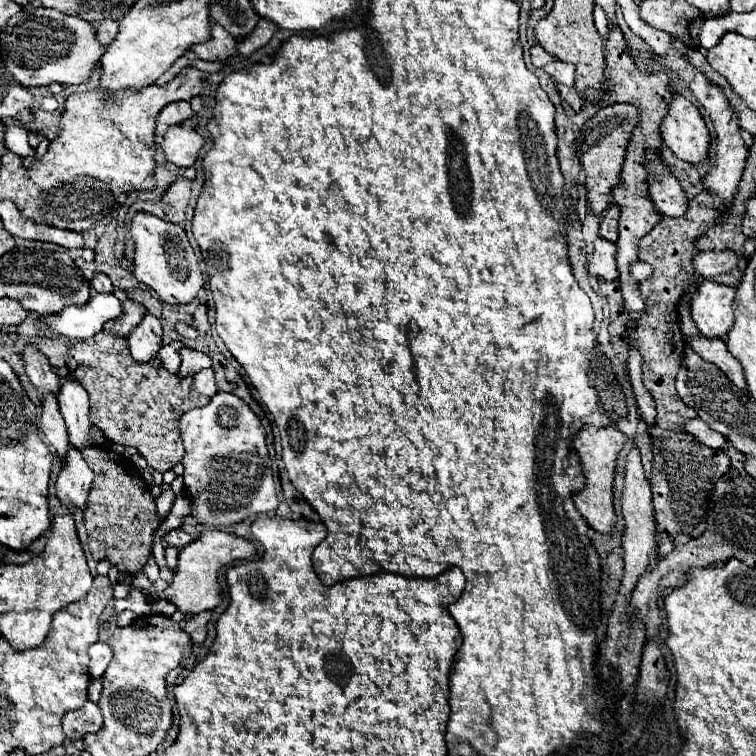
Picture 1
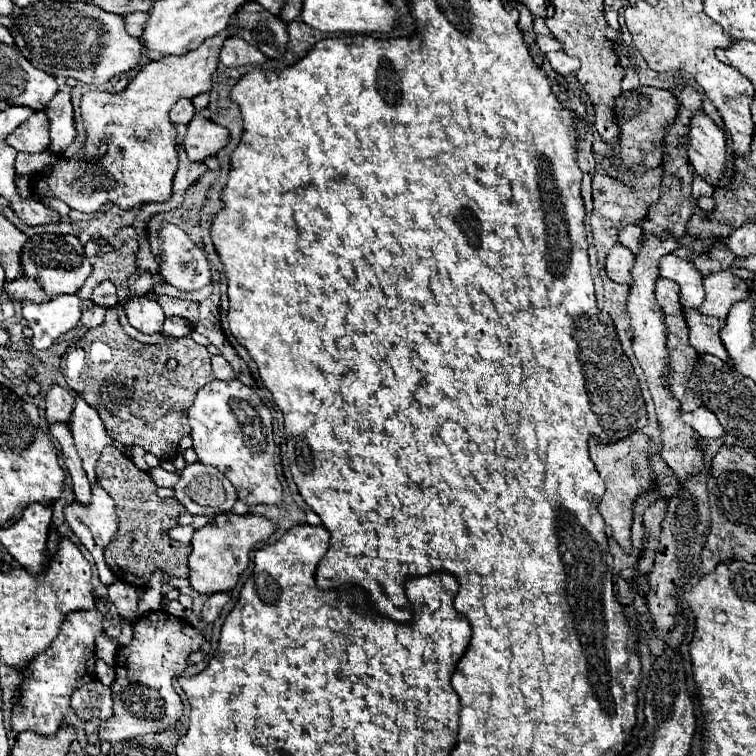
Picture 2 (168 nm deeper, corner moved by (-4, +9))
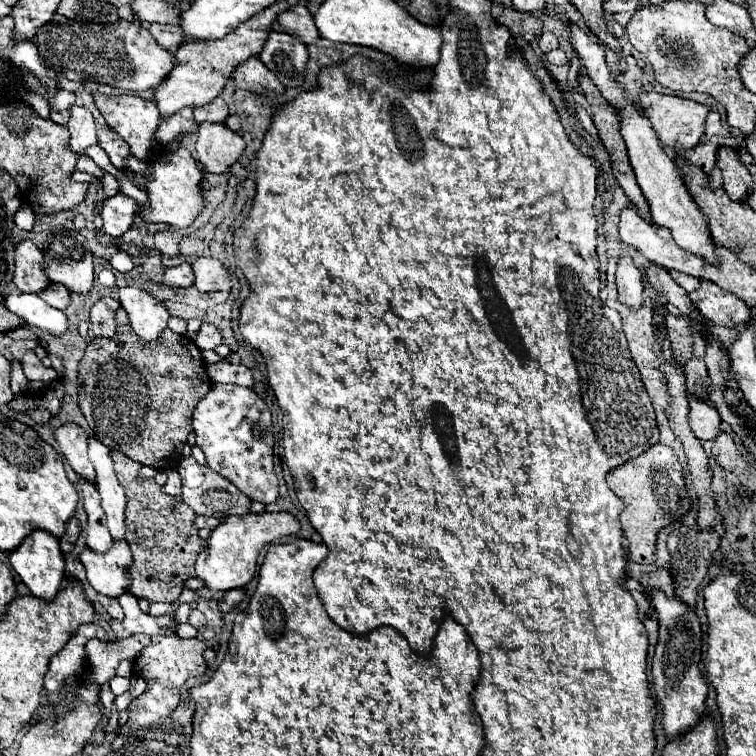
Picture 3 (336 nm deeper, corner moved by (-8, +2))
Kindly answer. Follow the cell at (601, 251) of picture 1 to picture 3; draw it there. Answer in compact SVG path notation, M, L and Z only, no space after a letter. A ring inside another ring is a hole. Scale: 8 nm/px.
M622 257L618 261L616 269L616 287L618 287L618 299L630 309L640 309L644 305L644 285L642 285L642 273L634 265L630 257Z

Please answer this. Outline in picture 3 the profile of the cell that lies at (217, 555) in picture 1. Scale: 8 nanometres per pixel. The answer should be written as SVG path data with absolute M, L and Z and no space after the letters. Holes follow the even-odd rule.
M286 511L232 515L212 531L208 539L208 549L204 553L204 561L196 561L196 573L200 579L206 581L210 591L228 591L244 587L256 575L256 561L262 547L274 543L280 537L296 533L300 533L300 523L292 513Z

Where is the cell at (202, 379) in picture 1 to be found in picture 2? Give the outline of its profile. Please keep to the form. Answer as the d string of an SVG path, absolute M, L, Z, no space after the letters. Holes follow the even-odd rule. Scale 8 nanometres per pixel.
M212 356L212 370L218 380L232 380L234 378L234 372L232 372L230 364L224 360L224 356Z

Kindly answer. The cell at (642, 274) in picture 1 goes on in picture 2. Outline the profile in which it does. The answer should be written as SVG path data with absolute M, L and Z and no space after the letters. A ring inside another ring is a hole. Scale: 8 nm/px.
M666 254L660 258L658 272L662 278L670 278L678 282L678 286L682 288L680 290L682 306L698 308L704 302L704 288L702 288L700 272L688 260L682 260L674 254Z

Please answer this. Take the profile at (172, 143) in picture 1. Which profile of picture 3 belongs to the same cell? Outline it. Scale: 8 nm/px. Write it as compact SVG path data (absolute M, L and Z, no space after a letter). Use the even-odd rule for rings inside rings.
M222 123L198 125L196 153L208 173L226 173L244 153L244 139Z

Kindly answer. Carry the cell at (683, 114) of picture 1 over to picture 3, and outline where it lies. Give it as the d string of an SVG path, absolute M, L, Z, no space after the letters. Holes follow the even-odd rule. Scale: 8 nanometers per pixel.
M722 147L718 151L718 159L716 159L716 165L722 169L722 175L724 175L724 189L728 193L728 197L732 201L742 201L750 195L750 189L752 189L752 175L748 173L748 169L742 165L740 157L728 149L728 147Z

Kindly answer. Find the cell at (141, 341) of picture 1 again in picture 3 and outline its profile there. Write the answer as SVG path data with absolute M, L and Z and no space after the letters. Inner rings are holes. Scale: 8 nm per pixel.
M128 285L128 287L120 289L120 303L130 317L130 325L134 329L134 333L140 339L154 341L166 329L170 313L162 305L162 301L158 301L150 293L146 293L134 285Z

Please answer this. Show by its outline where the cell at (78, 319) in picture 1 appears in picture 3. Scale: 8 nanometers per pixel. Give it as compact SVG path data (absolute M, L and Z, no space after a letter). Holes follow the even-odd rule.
M10 293L4 297L4 307L22 317L30 327L44 329L50 335L62 335L68 329L66 313L50 307L38 295Z

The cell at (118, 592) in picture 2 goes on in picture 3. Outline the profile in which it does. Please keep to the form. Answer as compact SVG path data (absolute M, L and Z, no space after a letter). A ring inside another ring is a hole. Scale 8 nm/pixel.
M98 595L96 599L102 603L102 607L108 611L108 615L110 615L112 619L124 619L124 611L122 611L118 599L108 599L108 597L104 597L104 595Z

